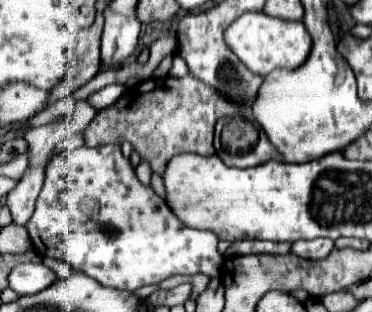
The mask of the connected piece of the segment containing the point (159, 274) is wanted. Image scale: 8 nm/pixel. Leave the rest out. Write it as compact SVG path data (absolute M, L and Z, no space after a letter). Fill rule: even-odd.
M119 145L79 147L75 151L57 153L47 165L45 185L39 193L35 213L27 223L33 247L41 257L51 257L73 265L77 271L93 277L105 287L135 291L143 285L155 285L173 275L204 273L220 277L224 259L219 259L217 235L185 227L167 203L137 179L137 173Z

